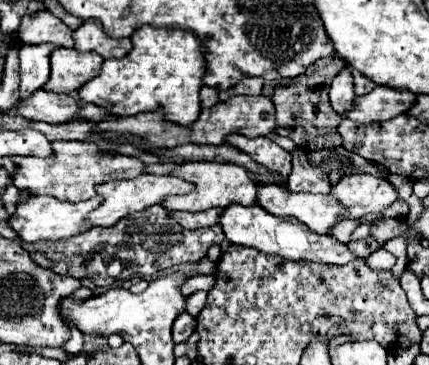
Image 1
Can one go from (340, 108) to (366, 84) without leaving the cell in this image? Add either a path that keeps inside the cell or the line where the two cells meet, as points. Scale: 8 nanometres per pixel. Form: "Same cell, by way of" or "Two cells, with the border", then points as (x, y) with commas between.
Two cells, with the border (352, 69), (354, 91), (356, 96)

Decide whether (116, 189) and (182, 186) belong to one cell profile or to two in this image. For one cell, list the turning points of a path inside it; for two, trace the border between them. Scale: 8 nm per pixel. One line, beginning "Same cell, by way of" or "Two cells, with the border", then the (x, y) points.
Same cell, by way of (149, 193)

